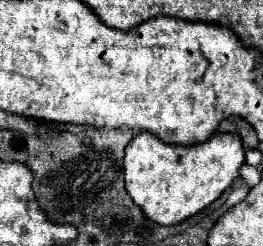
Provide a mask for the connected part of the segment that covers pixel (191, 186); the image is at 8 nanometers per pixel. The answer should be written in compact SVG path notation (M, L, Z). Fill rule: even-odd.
M141 131L125 149L125 189L147 219L159 225L177 225L211 205L239 177L243 163L245 149L237 135L215 133L203 143L171 145Z

